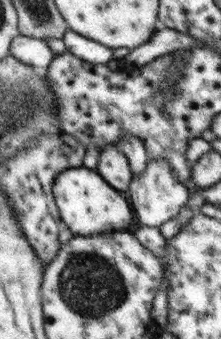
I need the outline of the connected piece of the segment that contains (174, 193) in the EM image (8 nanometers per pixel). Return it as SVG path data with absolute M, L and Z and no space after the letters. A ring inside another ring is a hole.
M153 157L147 161L146 167L143 176L139 174L137 178L132 178L128 188L129 202L134 210L136 226L159 227L181 212L181 208L187 205L190 192L181 181L173 176L169 161L161 157Z

